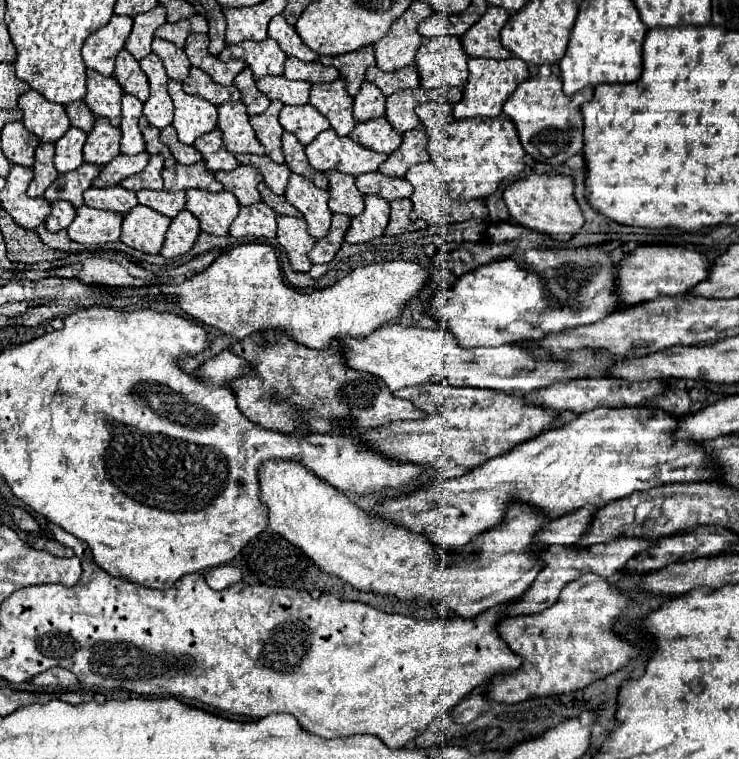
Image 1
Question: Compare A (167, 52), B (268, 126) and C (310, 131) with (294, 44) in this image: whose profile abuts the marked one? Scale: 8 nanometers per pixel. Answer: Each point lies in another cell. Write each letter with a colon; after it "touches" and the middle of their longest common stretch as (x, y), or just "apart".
A: apart
B: apart
C: apart

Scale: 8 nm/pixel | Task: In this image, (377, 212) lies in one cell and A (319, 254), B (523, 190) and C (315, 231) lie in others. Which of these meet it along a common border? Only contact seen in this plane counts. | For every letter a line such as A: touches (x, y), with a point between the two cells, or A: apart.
A: touches (347, 228)
B: apart
C: apart

